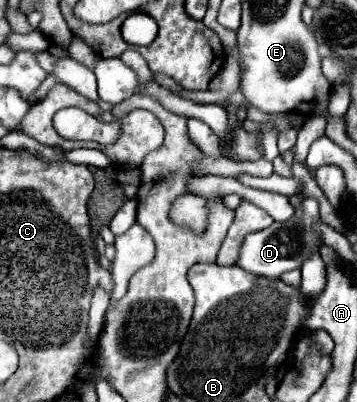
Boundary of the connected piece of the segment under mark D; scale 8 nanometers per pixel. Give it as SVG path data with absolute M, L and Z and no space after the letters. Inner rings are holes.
M304 198L302 204L296 208L292 220L274 222L266 230L248 234L242 244L240 258L236 264L256 276L266 276L266 278L280 278L284 272L300 268L302 262L312 254L312 250L320 248L324 244L320 234L316 234L316 230L314 230L316 222L320 222L318 202L316 202L316 198Z

